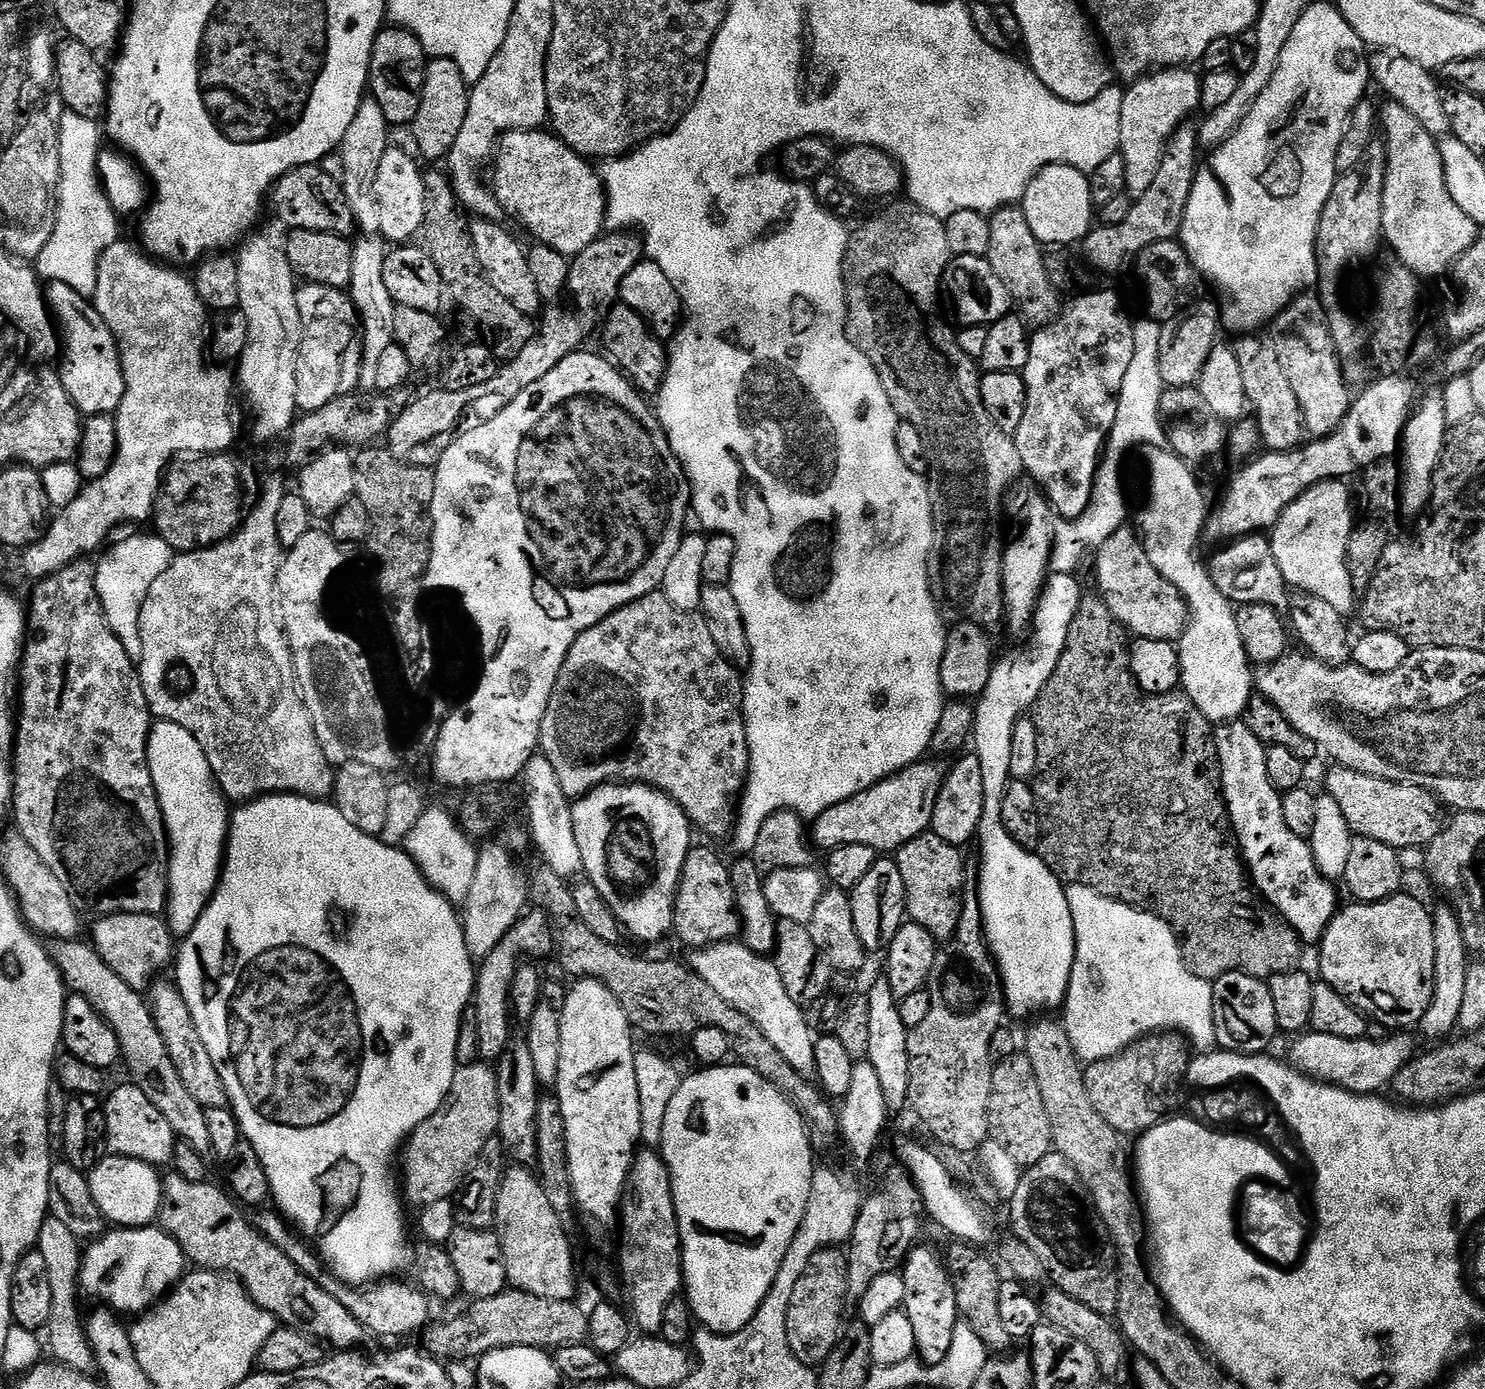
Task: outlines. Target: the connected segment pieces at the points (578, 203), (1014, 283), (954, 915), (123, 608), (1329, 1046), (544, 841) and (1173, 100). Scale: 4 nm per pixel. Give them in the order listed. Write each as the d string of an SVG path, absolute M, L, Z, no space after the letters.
M551 131L505 132L496 149L495 164L490 187L501 209L507 213L516 212L517 218L536 235L535 239L539 243L571 258L582 254L582 250L586 250L586 246L590 246L590 242L594 242L605 231L609 202L601 173L597 169L595 172L592 169L595 167L585 157L566 146Z
M1005 206L991 213L990 250L986 259L990 266L994 266L994 274L1006 282L1006 290L1010 290L1015 311L1033 329L1051 324L1062 311L1062 296L1046 274L1044 254L1045 249L1038 238L1034 238L1034 230L1030 230L1030 222L1026 222L1023 207Z
M926 831L918 838L906 842L896 853L894 859L898 874L902 874L904 903L911 923L930 930L938 942L947 942L958 930L958 918L962 914L964 901L964 856L957 845L942 842L932 831Z
M155 534L128 536L125 540L114 544L99 557L100 564L98 560L95 565L96 589L100 595L108 625L112 627L114 634L118 634L122 646L126 646L126 654L130 654L130 658L138 662L142 658L142 634L140 633L142 602L146 602L146 594L150 594L150 586L158 582L158 574L166 574L166 570L172 565L174 553L172 547L161 536Z
M1309 1031L1292 1044L1292 1060L1299 1071L1313 1080L1323 1080L1325 1084L1335 1084L1348 1092L1376 1094L1387 1089L1392 1080L1406 1066L1414 1055L1412 1040L1408 1034L1392 1034L1384 1041L1351 1040L1334 1038L1334 1034Z
M537 754L532 756L528 760L528 765L524 767L522 773L522 781L524 780L524 792L528 795L528 826L532 830L532 838L536 842L536 848L540 851L543 867L554 870L554 874L558 874L563 880L571 881L572 876L580 876L584 871L584 863L582 862L582 850L578 850L578 838L574 838L574 822L572 821L572 804L570 803L570 797L562 790L562 782L558 782L558 774L554 774L554 766L550 766L550 762L544 755Z
M1166 68L1159 72L1149 72L1141 80L1127 85L1122 98L1122 122L1120 123L1119 156L1126 162L1127 195L1135 198L1146 194L1158 178L1158 166L1162 166L1162 154L1169 138L1181 124L1189 119L1192 111L1200 108L1201 77L1192 70Z

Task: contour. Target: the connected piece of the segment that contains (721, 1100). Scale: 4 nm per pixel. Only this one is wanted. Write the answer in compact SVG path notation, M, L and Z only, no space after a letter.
M704 1066L693 1076L685 1075L678 1086L678 1094L670 1101L666 1110L666 1126L662 1126L662 1149L664 1161L668 1163L670 1170L670 1182L674 1194L674 1210L676 1221L680 1227L680 1247L684 1261L684 1288L686 1299L692 1306L692 1315L697 1321L700 1320L705 1329L710 1332L727 1334L737 1332L746 1327L758 1314L766 1294L774 1286L778 1278L778 1270L782 1266L782 1258L790 1250L790 1242L798 1234L798 1226L804 1220L806 1214L806 1202L810 1198L812 1189L812 1173L814 1163L814 1149L811 1140L808 1139L808 1127L804 1125L803 1118L798 1110L785 1098L782 1093L766 1078L762 1078L754 1070L743 1066L728 1068L729 1066Z

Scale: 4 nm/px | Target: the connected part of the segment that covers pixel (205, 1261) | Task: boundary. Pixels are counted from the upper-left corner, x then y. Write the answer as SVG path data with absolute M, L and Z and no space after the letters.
M172 1174L164 1180L164 1203L158 1217L164 1231L180 1244L185 1257L197 1269L223 1272L236 1277L252 1300L275 1316L281 1325L297 1328L336 1350L356 1350L366 1329L319 1279L301 1270L270 1238L243 1216L241 1205L215 1182L186 1182Z

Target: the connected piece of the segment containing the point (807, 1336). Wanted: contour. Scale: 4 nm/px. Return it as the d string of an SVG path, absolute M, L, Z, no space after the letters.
M839 1247L818 1250L806 1266L806 1274L798 1278L798 1286L794 1286L794 1298L790 1298L790 1310L786 1314L791 1350L802 1363L823 1365L846 1327L844 1307L849 1307L849 1304L847 1255Z

